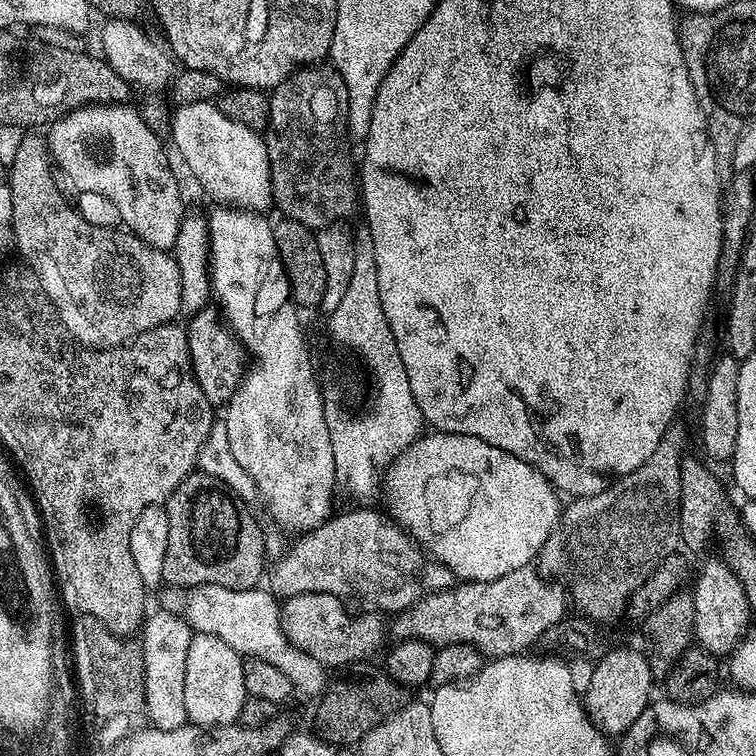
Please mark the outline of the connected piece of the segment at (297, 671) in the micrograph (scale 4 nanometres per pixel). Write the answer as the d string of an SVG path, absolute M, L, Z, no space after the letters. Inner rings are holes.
M203 584L187 591L172 588L165 594L162 604L169 612L180 616L192 628L193 633L214 634L241 656L270 662L270 666L278 666L278 670L282 670L282 674L290 678L297 693L305 692L313 698L323 693L326 687L324 665L318 662L318 658L312 658L310 654L306 654L290 642L280 621L281 601L263 587L230 590L226 586Z

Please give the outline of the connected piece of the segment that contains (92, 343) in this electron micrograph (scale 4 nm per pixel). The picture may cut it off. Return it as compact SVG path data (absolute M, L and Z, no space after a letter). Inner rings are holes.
M26 134L22 138L22 146L18 146L18 154L14 154L12 163L8 168L8 185L10 186L10 206L12 207L12 239L14 241L15 251L20 251L25 256L27 263L36 272L36 277L42 282L50 302L56 307L56 312L60 315L60 321L66 326L73 340L77 344L82 344L86 348L115 348L117 346L127 345L129 342L142 335L146 330L154 330L163 324L173 323L177 319L176 315L181 315L182 309L182 278L176 265L175 255L163 252L157 248L152 248L145 244L139 236L125 232L114 232L108 228L102 228L96 224L91 224L84 216L79 216L74 209L68 205L66 197L60 193L60 188L56 185L57 173L54 171L53 161L50 159L48 151L48 142L43 135Z

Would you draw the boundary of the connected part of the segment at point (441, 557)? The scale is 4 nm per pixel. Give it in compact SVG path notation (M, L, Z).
M435 430L421 435L392 462L384 474L382 496L388 499L387 515L464 582L490 582L510 570L529 567L556 529L562 511L557 489L522 458L498 450L482 438Z

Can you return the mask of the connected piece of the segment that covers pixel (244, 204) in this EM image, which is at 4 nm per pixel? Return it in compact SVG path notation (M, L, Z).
M206 100L181 104L175 111L170 116L172 140L197 182L216 202L263 213L264 207L273 203L273 198L268 146L261 133L251 132L234 122L234 118L226 118L215 103Z

